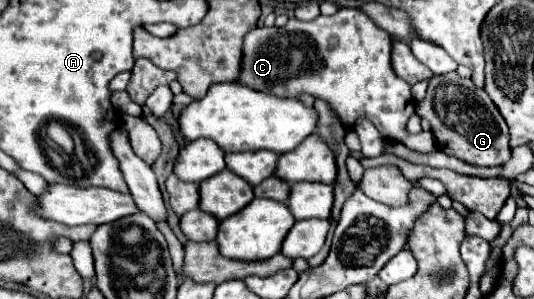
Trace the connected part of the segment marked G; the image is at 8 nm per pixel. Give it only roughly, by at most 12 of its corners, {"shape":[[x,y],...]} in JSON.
{"shape":[[456,71],[430,79],[416,113],[438,149],[476,167],[510,159],[508,127]]}

